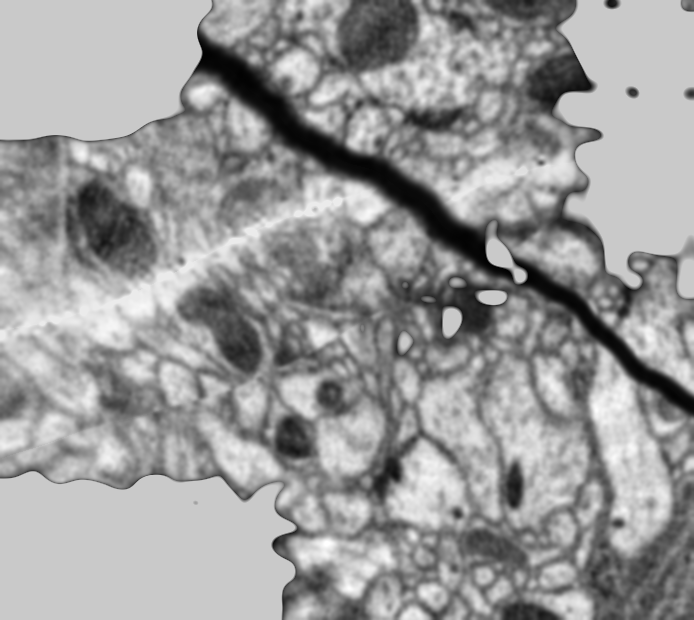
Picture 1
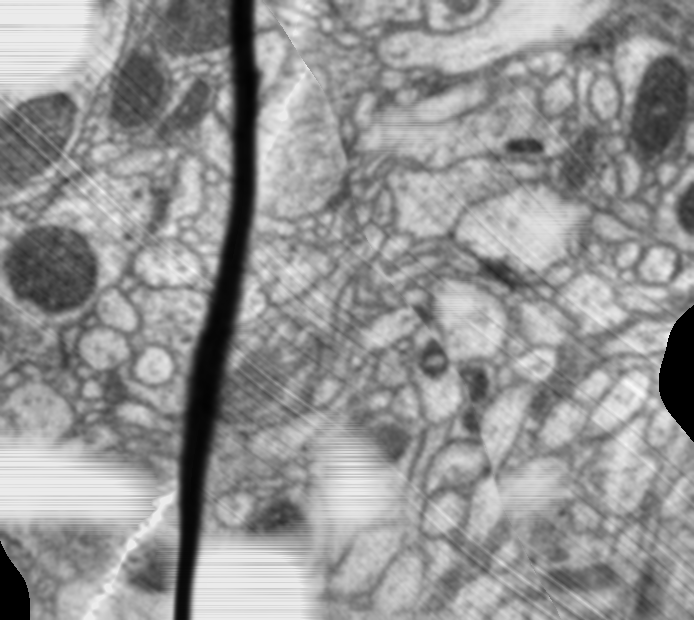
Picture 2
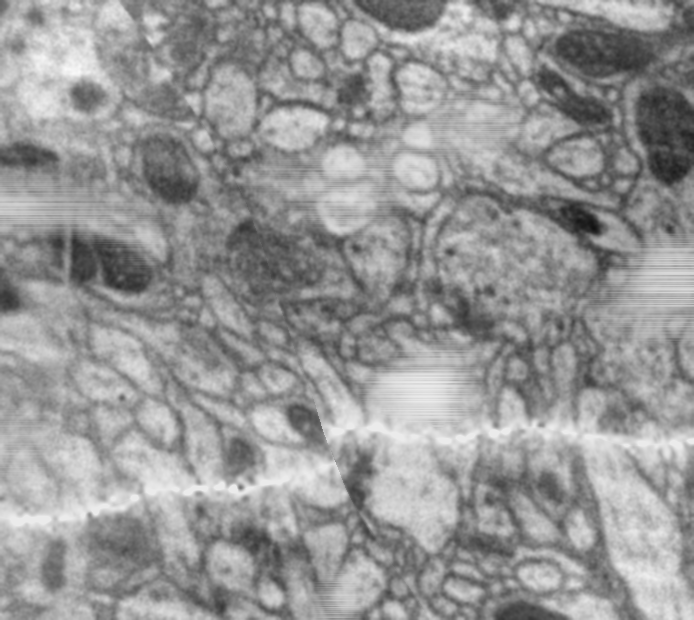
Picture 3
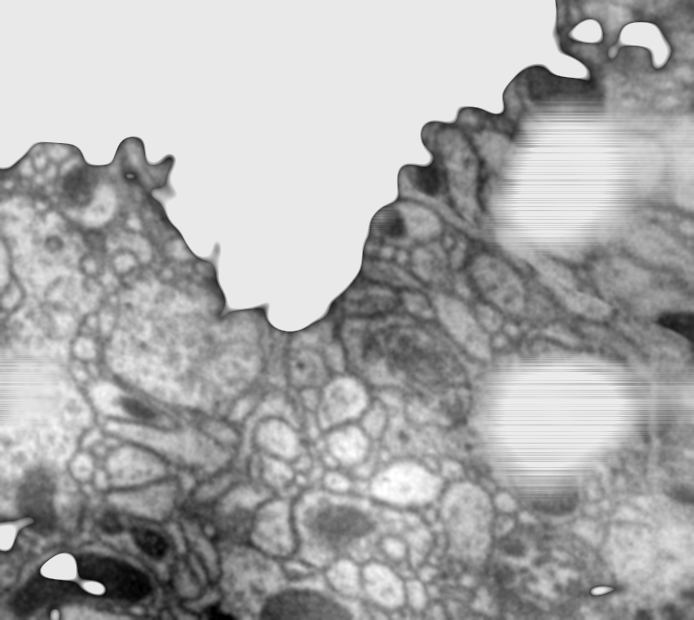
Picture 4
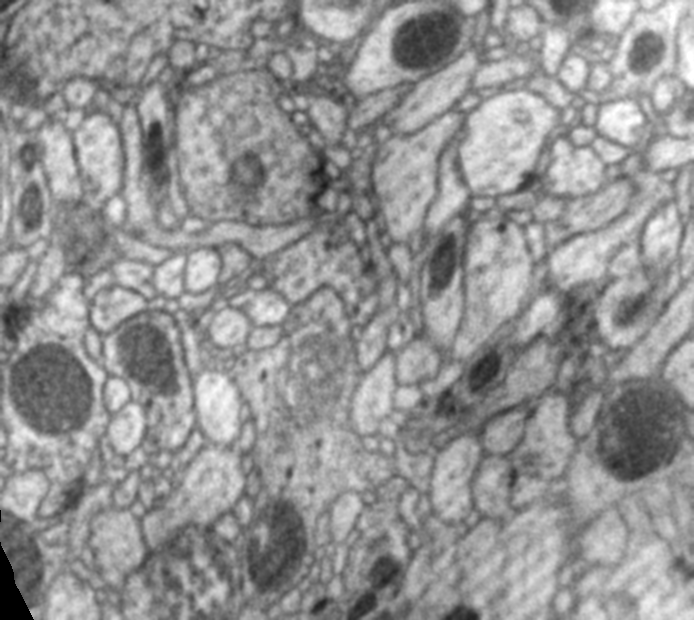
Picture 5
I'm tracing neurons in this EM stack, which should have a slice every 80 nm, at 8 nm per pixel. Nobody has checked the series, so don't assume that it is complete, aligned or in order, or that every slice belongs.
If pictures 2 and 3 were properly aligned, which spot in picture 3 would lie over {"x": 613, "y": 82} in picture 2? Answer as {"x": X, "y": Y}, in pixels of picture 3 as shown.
{"x": 558, "y": 590}

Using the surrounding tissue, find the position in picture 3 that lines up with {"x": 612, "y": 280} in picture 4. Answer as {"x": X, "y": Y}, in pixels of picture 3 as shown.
{"x": 64, "y": 351}

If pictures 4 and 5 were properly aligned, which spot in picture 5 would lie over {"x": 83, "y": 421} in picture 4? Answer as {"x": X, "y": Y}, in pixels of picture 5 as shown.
{"x": 121, "y": 77}

